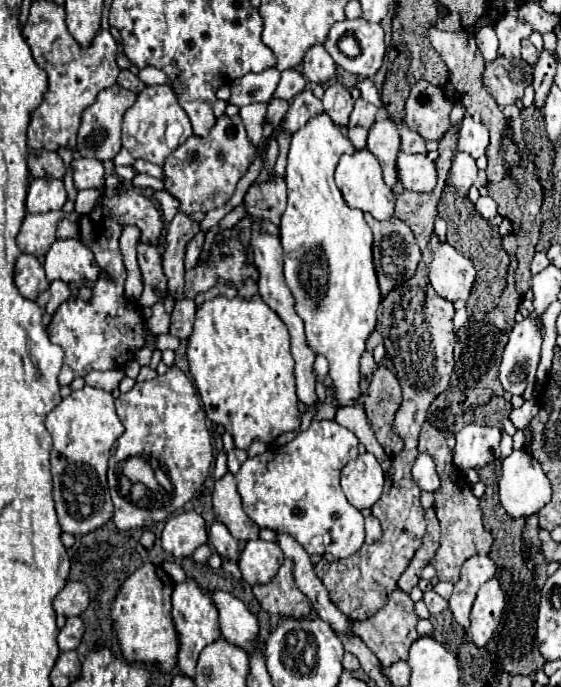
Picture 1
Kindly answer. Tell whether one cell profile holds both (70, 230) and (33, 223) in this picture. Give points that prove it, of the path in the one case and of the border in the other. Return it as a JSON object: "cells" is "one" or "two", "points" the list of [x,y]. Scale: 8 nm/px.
{"cells":"two","points":[[57,239],[56,230],[58,222],[62,218],[68,218],[73,224],[78,226]]}

